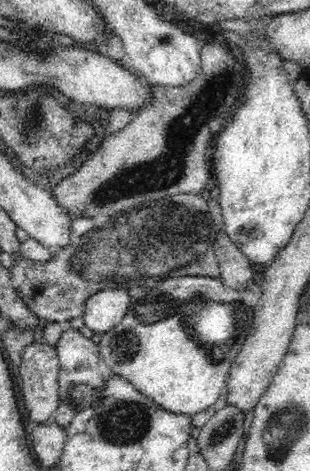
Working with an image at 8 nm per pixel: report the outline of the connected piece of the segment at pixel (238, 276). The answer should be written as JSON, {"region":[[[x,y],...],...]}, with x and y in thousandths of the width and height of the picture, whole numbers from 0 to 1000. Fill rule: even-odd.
{"region":[[[703,490],[690,514],[694,544],[706,558],[710,592],[755,616],[787,618],[826,590],[803,554],[726,493]]]}

